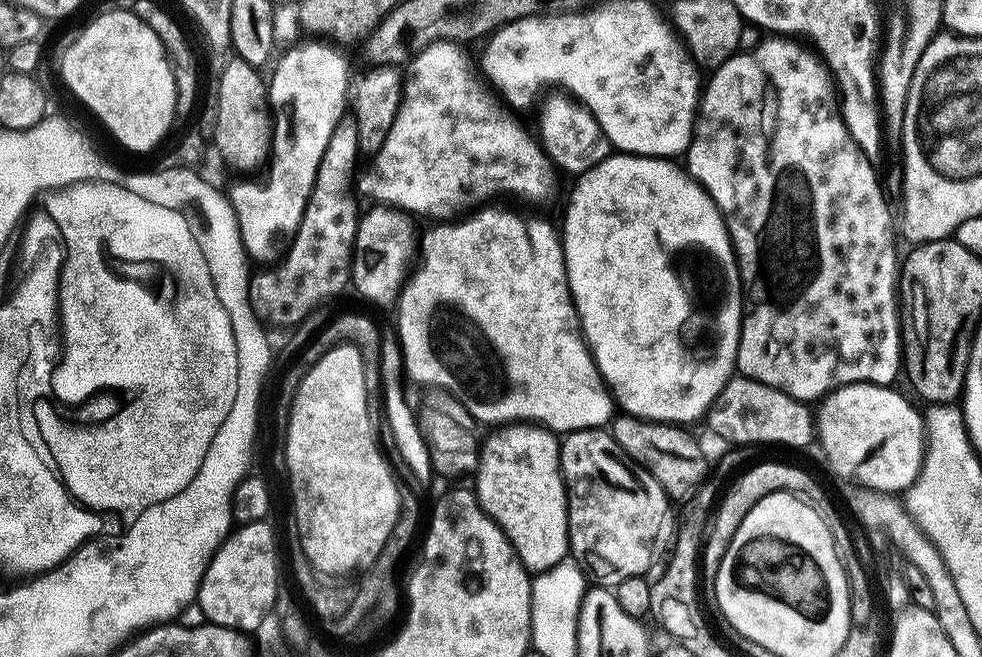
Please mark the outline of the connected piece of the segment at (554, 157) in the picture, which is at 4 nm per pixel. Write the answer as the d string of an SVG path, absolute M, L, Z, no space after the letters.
M562 94L552 96L540 114L539 143L546 149L549 160L557 169L565 168L571 174L590 170L609 156L613 151L612 143L600 131L600 124L594 114L590 114L590 110L583 104Z

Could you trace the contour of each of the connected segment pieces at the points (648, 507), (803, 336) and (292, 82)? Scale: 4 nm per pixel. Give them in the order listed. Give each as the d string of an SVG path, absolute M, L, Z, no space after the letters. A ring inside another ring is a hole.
M583 428L560 440L560 473L568 490L571 559L600 586L645 575L660 536L674 528L674 508L672 512L670 497L659 482L634 463L604 428Z
M792 38L764 39L768 40L762 41L753 52L737 51L709 75L712 76L709 80L707 77L696 124L692 127L692 141L686 153L686 171L706 189L724 215L724 225L728 227L728 237L732 240L736 262L740 266L746 311L740 327L736 372L805 402L823 401L829 393L848 384L895 385L896 375L900 372L900 308L896 305L896 283L902 280L902 256L896 253L898 228L892 225L892 212L888 209L884 188L876 181L876 168L872 165L875 163L854 142L845 126L835 83L817 53Z
M308 38L305 44L296 44L280 61L275 61L276 69L272 72L272 80L267 81L268 85L268 107L270 109L270 117L272 122L272 146L270 151L270 159L267 161L266 169L268 173L265 174L264 180L240 180L232 189L227 189L226 195L228 201L232 204L234 214L236 215L238 226L240 227L240 234L242 242L244 243L244 250L248 253L249 257L252 257L255 261L268 260L272 255L275 257L276 243L280 239L291 237L293 232L296 232L300 222L302 220L302 214L306 210L306 202L310 198L310 190L314 190L314 178L318 174L318 162L322 162L322 154L326 154L326 146L330 143L330 134L334 134L334 126L338 126L338 122L342 117L346 115L346 109L350 104L350 85L353 83L354 75L348 69L348 60L335 48L332 44L323 44L323 39L320 38Z

